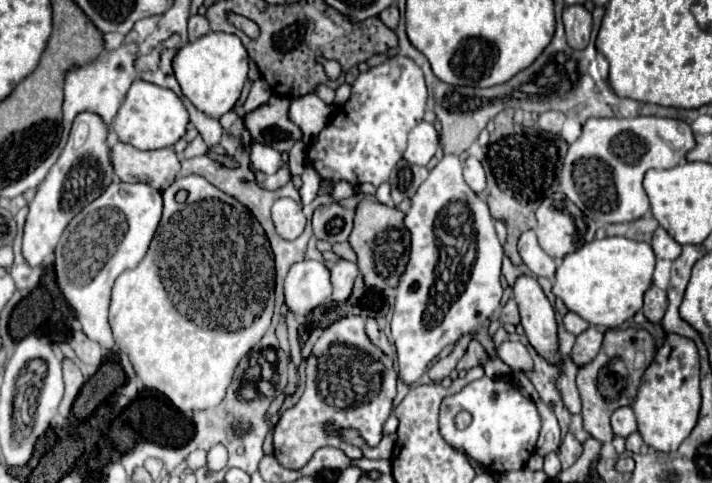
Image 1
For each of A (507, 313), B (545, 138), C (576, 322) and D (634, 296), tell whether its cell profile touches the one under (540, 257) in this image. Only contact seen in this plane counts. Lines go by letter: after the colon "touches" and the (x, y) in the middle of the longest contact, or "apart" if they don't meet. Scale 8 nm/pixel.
A: apart
B: touches (517, 244)
C: apart
D: touches (556, 270)

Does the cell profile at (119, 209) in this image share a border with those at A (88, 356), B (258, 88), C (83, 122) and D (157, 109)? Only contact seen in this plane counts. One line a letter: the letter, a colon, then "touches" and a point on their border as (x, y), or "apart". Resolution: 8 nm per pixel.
A: touches (89, 337)
B: apart
C: touches (91, 201)
D: apart

